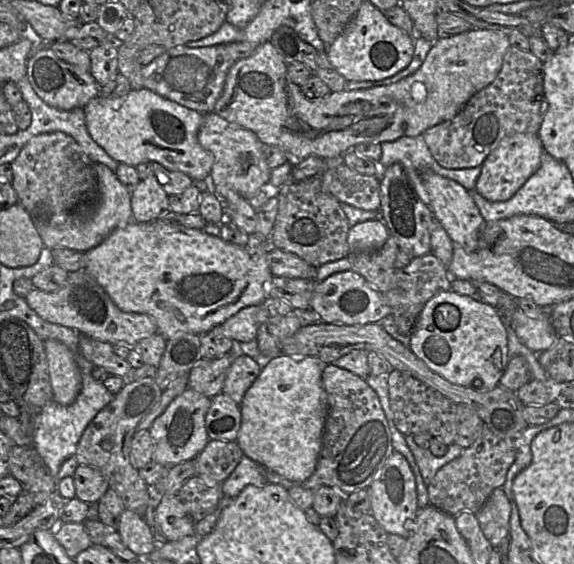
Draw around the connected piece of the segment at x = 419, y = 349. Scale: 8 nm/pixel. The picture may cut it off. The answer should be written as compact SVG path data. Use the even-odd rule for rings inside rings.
M453 290L441 291L426 302L410 335L409 349L433 372L449 382L477 391L490 391L498 386L509 361L506 322L497 308ZM445 303L456 306L460 312L460 322L454 330L445 331L435 324L435 309Z

